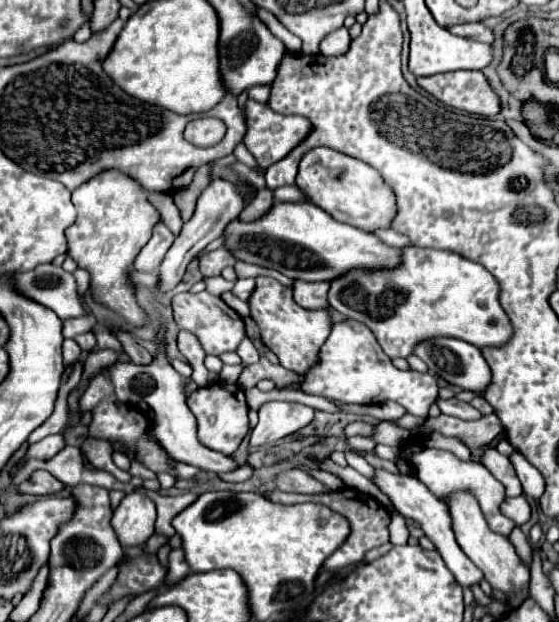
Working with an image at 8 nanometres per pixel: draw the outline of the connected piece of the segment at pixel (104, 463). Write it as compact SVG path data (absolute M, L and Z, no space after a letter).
M86 438L84 442L84 456L86 460L98 468L98 470L106 470L110 474L114 474L118 480L122 482L128 482L130 480L130 474L128 472L120 472L116 468L116 464L112 462L112 446L110 442L104 442L104 440L94 440L94 438Z

